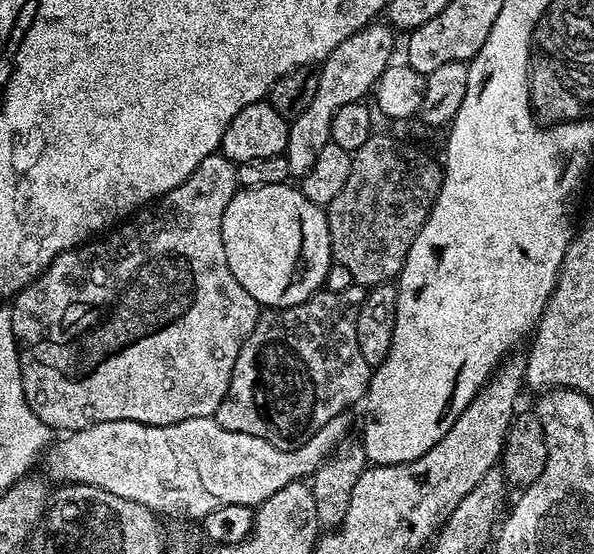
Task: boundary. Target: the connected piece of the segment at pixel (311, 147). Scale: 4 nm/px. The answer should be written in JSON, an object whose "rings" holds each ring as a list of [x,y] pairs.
{"rings":[[[376,20],[353,36],[341,40],[341,44],[333,48],[331,55],[323,59],[318,67],[317,96],[313,96],[309,108],[305,108],[301,116],[290,119],[287,127],[285,157],[292,179],[302,179],[303,175],[309,172],[309,168],[313,168],[321,148],[325,148],[325,144],[330,142],[333,116],[337,116],[337,108],[341,108],[341,104],[364,101],[374,91],[375,84],[385,72],[385,68],[392,65],[391,53],[395,50],[395,37],[396,31],[390,25]]]}

